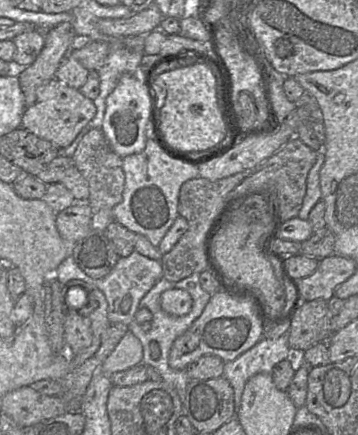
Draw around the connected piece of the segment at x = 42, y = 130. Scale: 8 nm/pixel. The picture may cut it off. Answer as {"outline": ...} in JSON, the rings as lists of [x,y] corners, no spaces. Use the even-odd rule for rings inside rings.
{"outline":[[[53,78],[36,90],[36,100],[24,110],[21,127],[58,148],[66,148],[95,114],[96,107],[93,100],[86,98],[79,90]]]}

